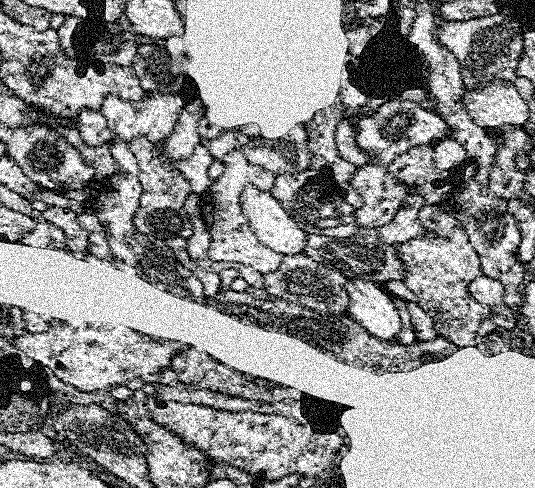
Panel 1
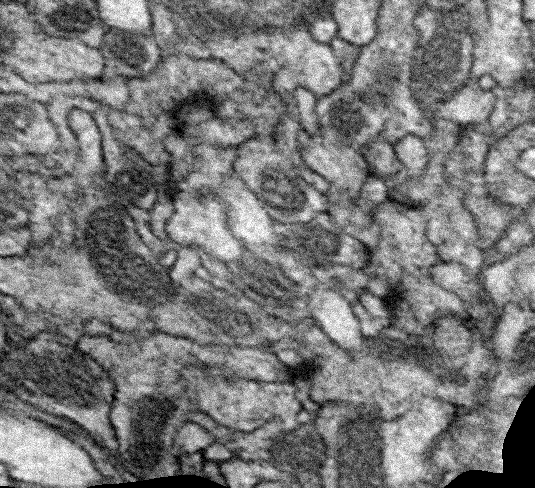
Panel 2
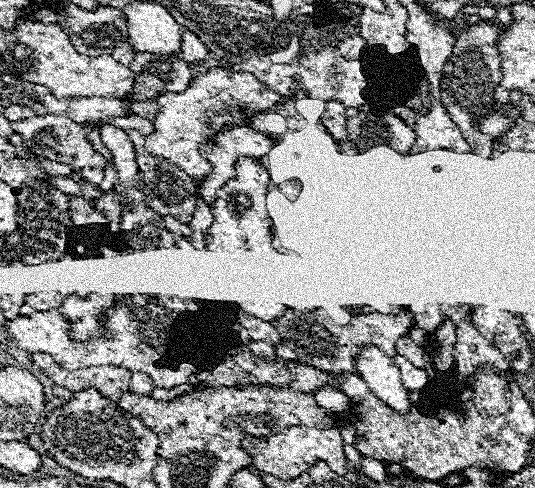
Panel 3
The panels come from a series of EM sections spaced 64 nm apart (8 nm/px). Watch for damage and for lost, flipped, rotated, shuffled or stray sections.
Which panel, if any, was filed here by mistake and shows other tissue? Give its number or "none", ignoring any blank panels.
none

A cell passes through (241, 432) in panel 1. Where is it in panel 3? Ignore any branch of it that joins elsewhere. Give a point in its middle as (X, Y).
(290, 453)

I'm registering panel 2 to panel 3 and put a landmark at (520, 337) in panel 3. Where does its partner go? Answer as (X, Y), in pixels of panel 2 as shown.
(482, 292)

